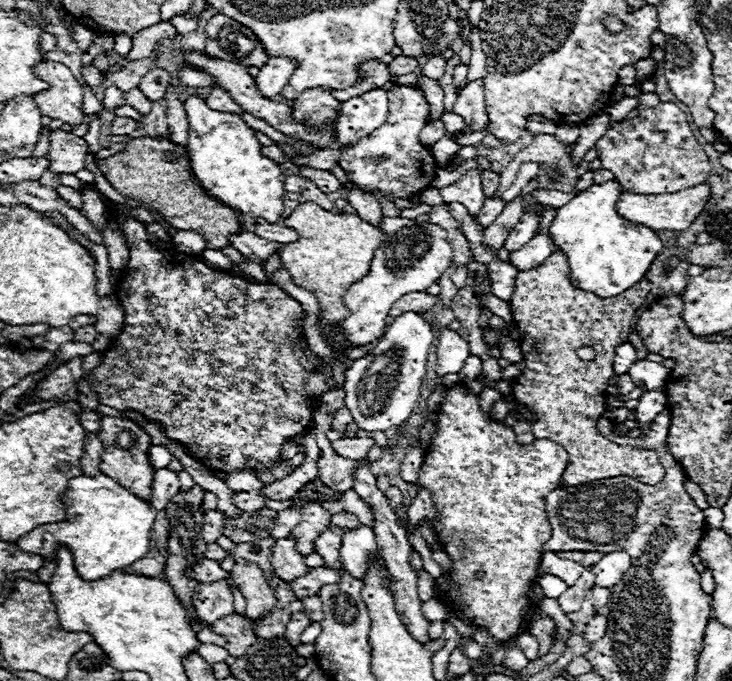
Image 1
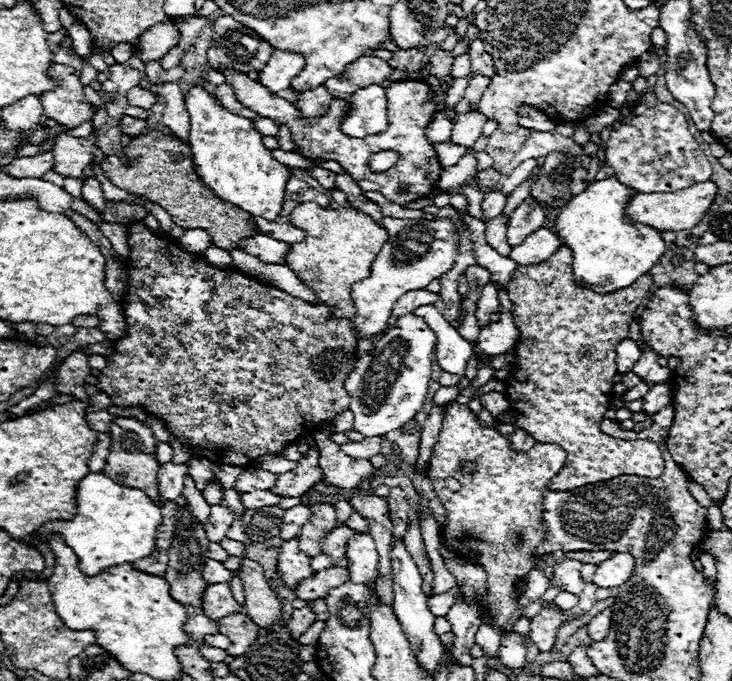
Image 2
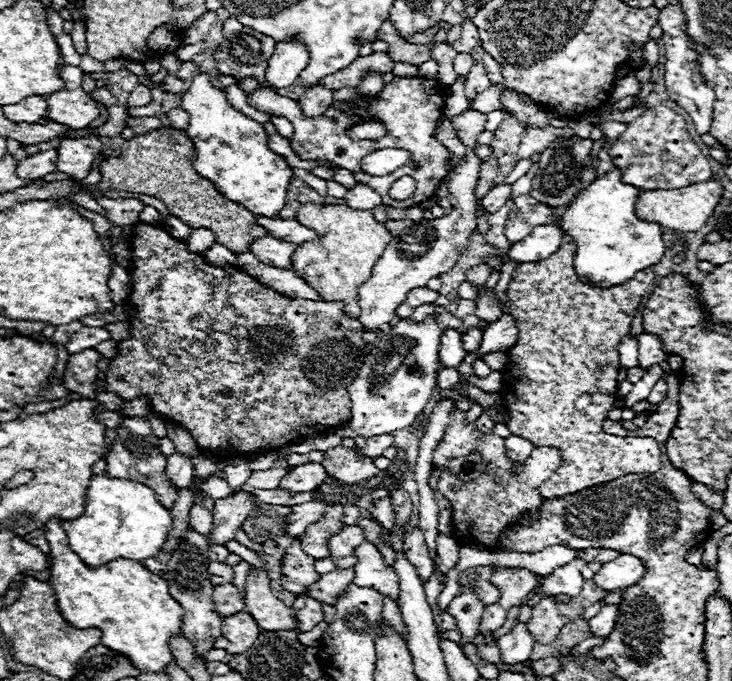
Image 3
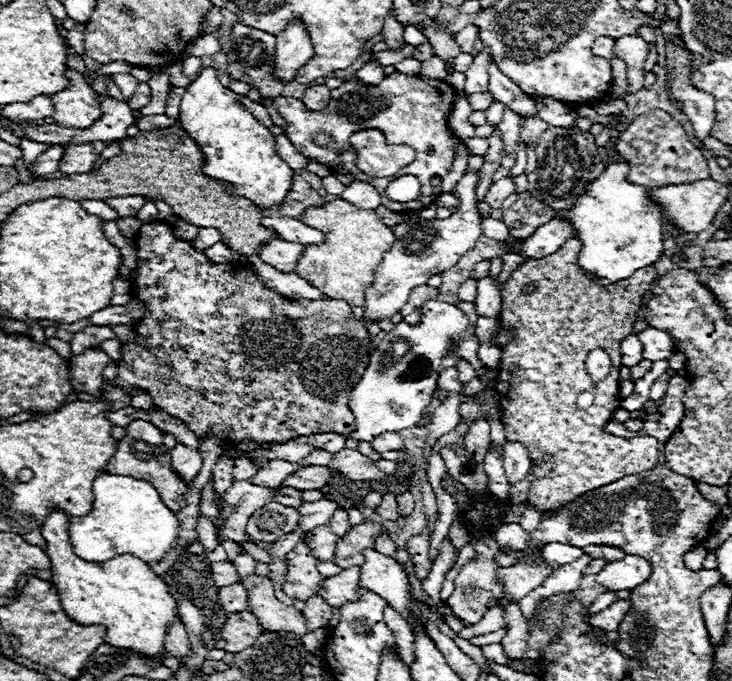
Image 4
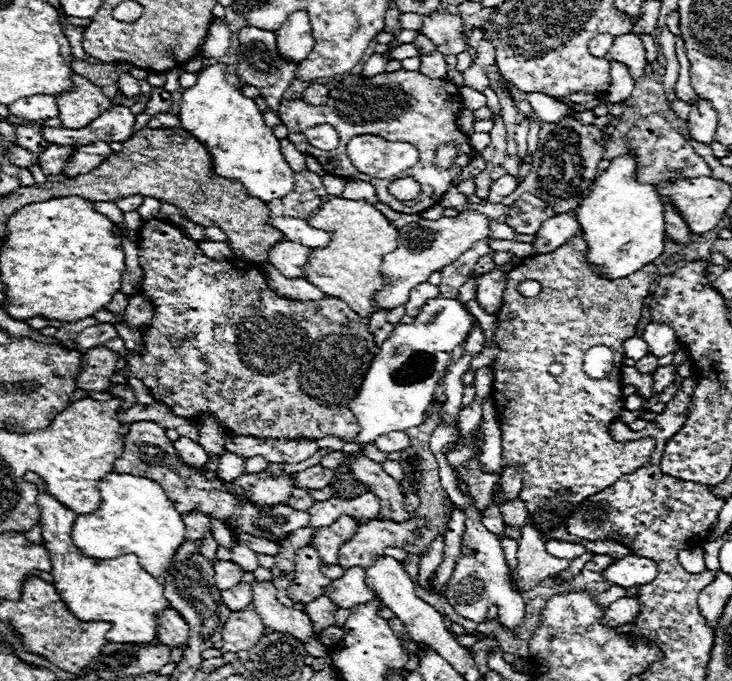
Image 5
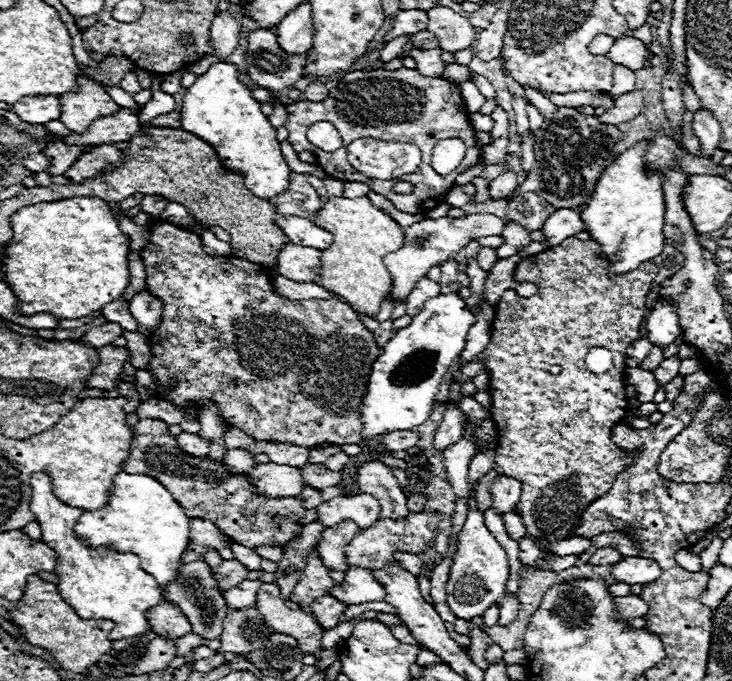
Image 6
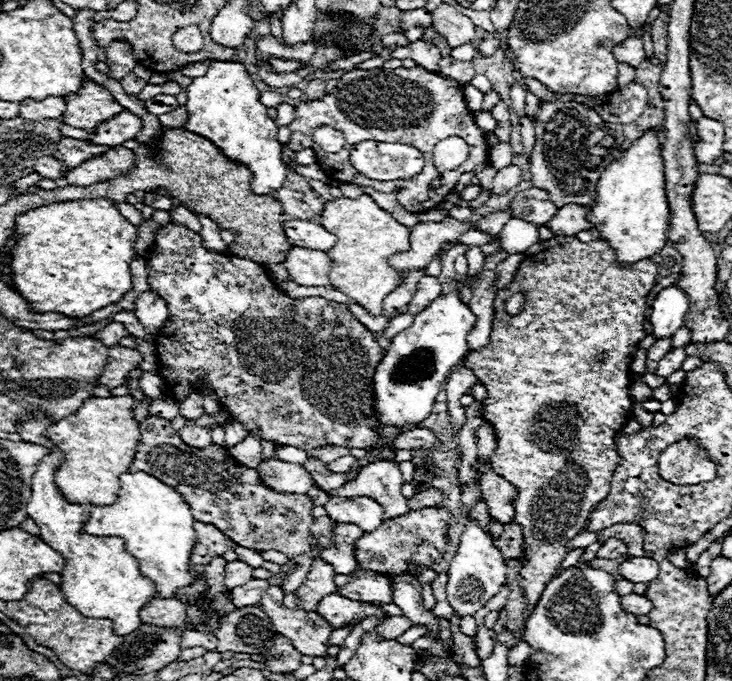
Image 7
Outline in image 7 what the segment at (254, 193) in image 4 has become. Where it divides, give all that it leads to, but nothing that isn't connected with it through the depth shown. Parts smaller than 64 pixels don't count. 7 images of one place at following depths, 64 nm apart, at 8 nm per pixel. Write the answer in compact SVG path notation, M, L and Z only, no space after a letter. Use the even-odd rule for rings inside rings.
M212 62L208 72L194 78L186 88L188 120L184 130L204 136L222 150L232 162L248 166L252 172L250 190L256 194L274 194L284 186L288 166L282 160L282 144L276 140L278 126L266 114L266 106L258 102L260 90L250 80L244 64L240 62Z

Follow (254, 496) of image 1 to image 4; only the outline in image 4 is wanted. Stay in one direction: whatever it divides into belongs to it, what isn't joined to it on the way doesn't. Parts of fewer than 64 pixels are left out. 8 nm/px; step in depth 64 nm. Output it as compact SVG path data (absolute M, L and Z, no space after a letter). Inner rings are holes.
M278 488L272 496L272 502L278 502L278 504L284 504L284 506L290 506L290 508L298 508L302 506L300 502L300 492L294 490L294 488Z

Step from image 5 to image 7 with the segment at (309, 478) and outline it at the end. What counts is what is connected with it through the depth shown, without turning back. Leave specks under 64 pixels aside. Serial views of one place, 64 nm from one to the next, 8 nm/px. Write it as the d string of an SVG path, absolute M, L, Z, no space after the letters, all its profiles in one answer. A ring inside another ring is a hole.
M308 458L308 460L304 462L304 468L310 472L314 484L316 484L318 488L324 488L326 492L328 492L328 490L336 490L336 488L340 488L340 486L346 484L346 476L344 476L344 474L328 472L326 464L320 462L320 460L316 460L316 458Z

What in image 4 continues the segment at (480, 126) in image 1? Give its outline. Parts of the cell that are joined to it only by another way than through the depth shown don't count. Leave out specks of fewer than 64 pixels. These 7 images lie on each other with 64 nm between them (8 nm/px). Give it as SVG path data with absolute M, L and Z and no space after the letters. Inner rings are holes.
M484 48L480 54L474 56L474 62L464 72L464 76L466 76L464 92L466 94L476 94L476 92L488 90L488 66L490 66L490 62L492 62L492 56L490 56L488 48Z

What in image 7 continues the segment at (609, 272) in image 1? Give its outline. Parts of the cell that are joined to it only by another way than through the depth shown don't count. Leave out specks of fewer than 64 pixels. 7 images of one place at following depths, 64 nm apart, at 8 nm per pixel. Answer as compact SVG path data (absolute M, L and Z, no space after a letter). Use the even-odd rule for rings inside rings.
M654 130L634 140L620 160L612 162L600 184L596 186L596 204L590 206L588 222L598 232L600 240L606 240L616 252L620 266L634 264L658 254L668 238L668 200L664 190L664 164L660 156L660 142Z

